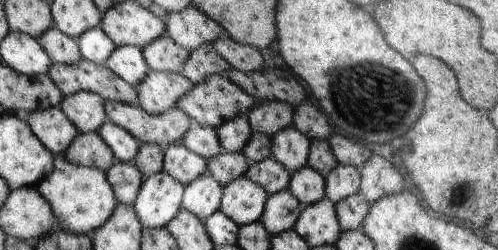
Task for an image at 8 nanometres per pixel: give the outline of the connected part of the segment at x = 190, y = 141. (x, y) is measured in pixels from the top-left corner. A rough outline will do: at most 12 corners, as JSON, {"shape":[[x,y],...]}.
{"shape":[[190,118],[182,142],[205,160],[222,149],[216,130]]}

